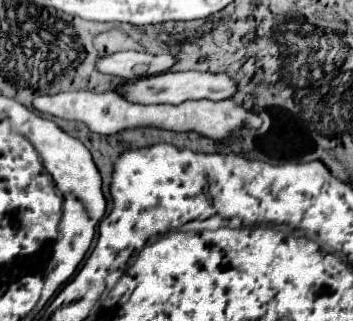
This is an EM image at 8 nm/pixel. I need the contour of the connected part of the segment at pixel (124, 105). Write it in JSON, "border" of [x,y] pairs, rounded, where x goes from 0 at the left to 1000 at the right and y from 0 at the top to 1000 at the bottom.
{"border":[[[218,283],[218,290],[161,290],[161,296],[122,296],[93,315],[93,333],[116,352],[139,352],[173,371],[207,371],[207,377],[235,377],[263,414],[280,421],[320,421],[365,396],[456,396],[479,408],[564,408],[581,427],[598,433],[632,433],[649,427],[654,408],[671,396],[705,389],[705,396],[734,396],[739,371],[722,364],[717,352],[700,352],[660,315],[524,315],[513,327],[388,327],[365,321],[326,283],[292,283],[292,290],[263,290],[263,283]]]}

